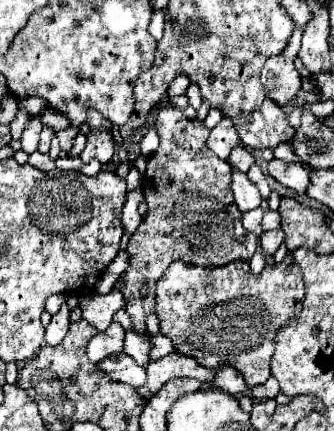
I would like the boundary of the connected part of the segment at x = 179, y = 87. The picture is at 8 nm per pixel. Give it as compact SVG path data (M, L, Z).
M180 75L172 81L170 89L168 89L168 97L178 97L178 95L184 95L186 93L186 87L190 85L190 79L186 75Z

